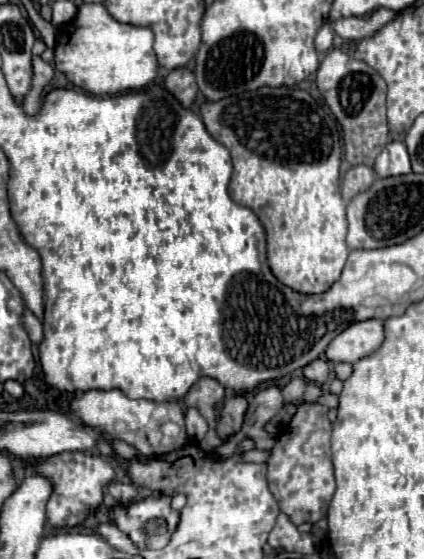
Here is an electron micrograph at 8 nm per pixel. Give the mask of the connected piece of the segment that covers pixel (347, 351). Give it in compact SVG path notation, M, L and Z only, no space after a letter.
M364 320L348 326L332 344L326 348L326 358L330 362L350 362L370 356L384 342L384 322Z

